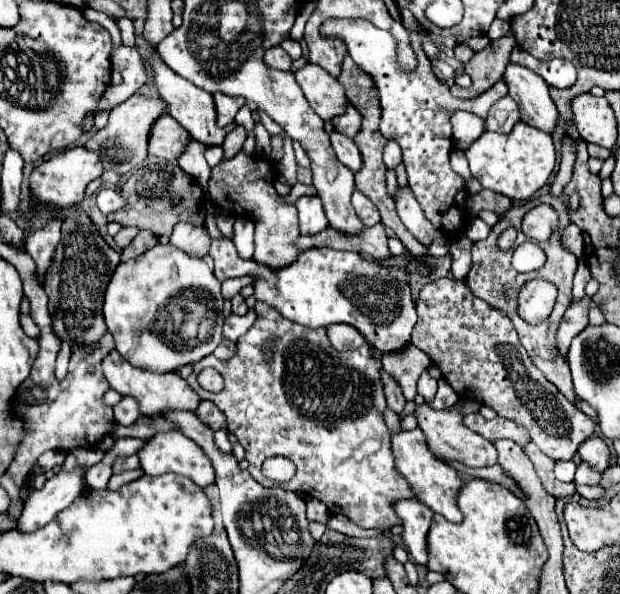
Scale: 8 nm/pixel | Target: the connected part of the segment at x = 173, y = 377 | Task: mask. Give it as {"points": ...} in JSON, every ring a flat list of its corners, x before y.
{"points":[[117,351,109,353,109,357,105,357,103,361,103,373,111,385,111,389,119,391,121,395,129,395,139,403,139,413,145,417,159,417,171,411,195,411,201,403,201,399,197,397,197,393,193,393,187,385,185,379,181,379,177,373,149,373,143,369,137,369,133,365,129,365,129,361,125,361]]}

